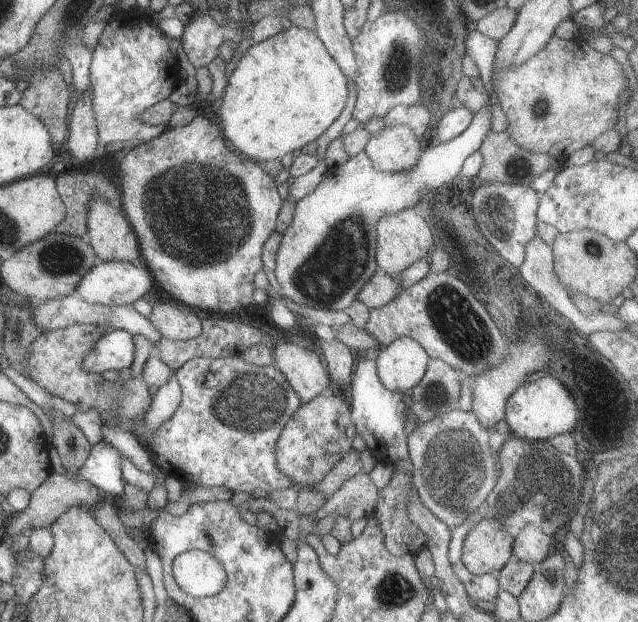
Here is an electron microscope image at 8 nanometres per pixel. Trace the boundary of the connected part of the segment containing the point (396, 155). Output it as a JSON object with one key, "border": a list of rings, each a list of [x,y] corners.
{"border":[[[406,125],[384,127],[371,135],[365,153],[374,168],[382,172],[396,172],[412,168],[422,150],[413,130]]]}

